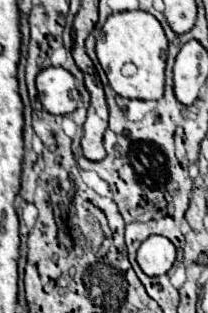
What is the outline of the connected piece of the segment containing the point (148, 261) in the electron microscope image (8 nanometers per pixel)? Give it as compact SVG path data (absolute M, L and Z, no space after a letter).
M150 236L148 240L142 242L138 248L138 266L148 274L148 276L160 276L166 274L176 258L176 248L174 244L164 238L164 236Z

